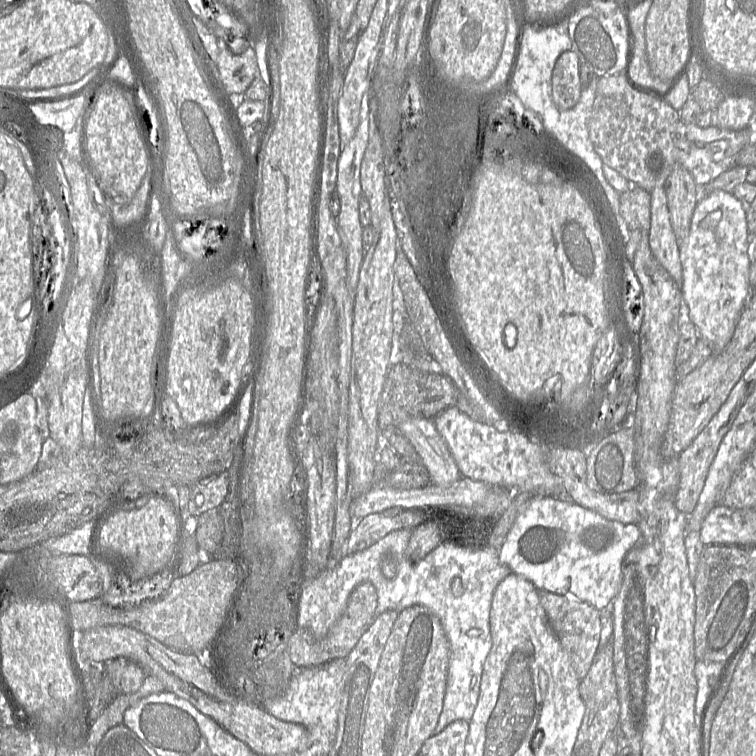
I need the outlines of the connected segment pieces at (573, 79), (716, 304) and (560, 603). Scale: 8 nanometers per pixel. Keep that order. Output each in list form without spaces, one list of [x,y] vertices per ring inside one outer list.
[[[576,52],[560,54],[552,72],[552,99],[560,109],[571,109],[580,99],[580,60]]]
[[[714,190],[697,203],[691,219],[689,235],[679,242],[682,265],[682,284],[679,288],[688,307],[690,319],[696,326],[700,337],[711,347],[712,355],[723,351],[731,341],[751,290],[755,288],[749,282],[752,262],[749,256],[751,244],[752,235],[748,231],[746,205],[732,192],[724,190]]]
[[[538,590],[538,595],[550,627],[567,654],[577,678],[582,680],[588,673],[599,649],[601,611],[571,596],[554,594],[546,590]]]

